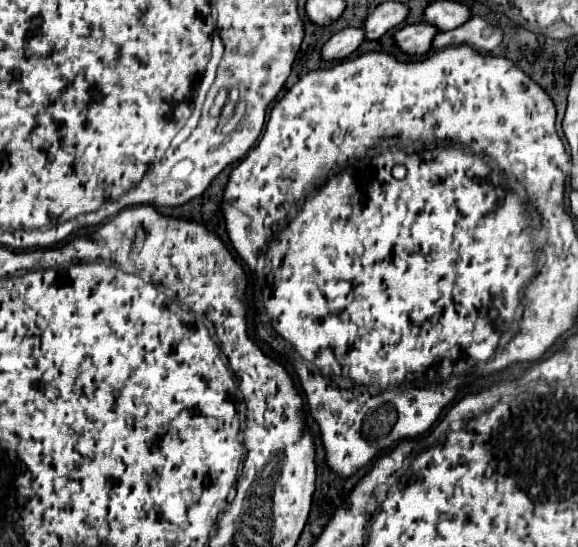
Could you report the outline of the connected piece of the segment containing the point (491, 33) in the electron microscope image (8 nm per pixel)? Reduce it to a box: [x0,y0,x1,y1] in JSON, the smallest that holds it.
[433,16,503,52]

